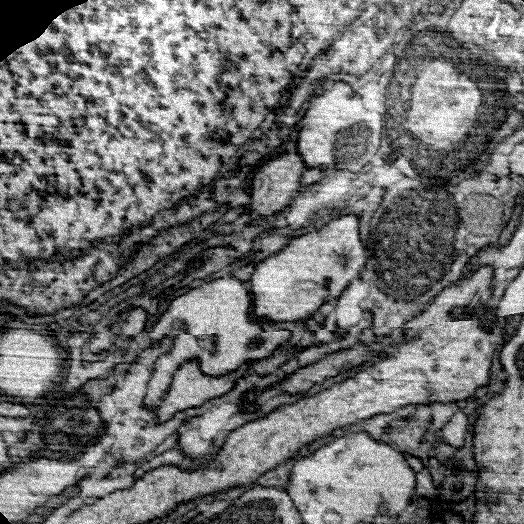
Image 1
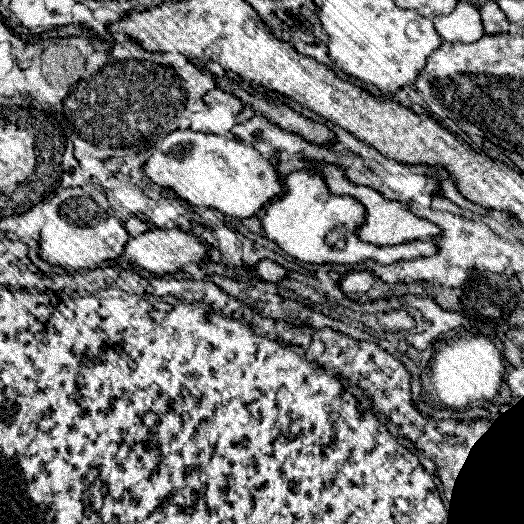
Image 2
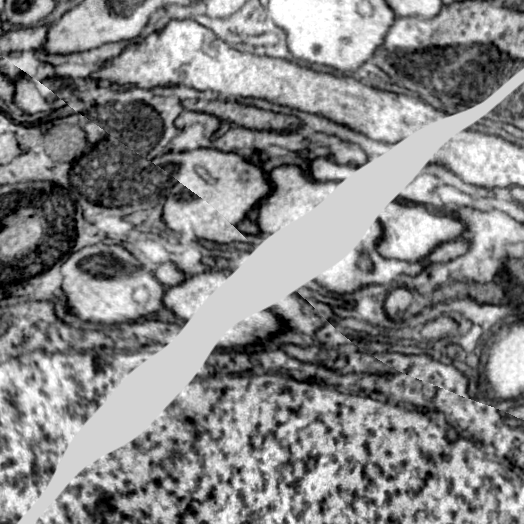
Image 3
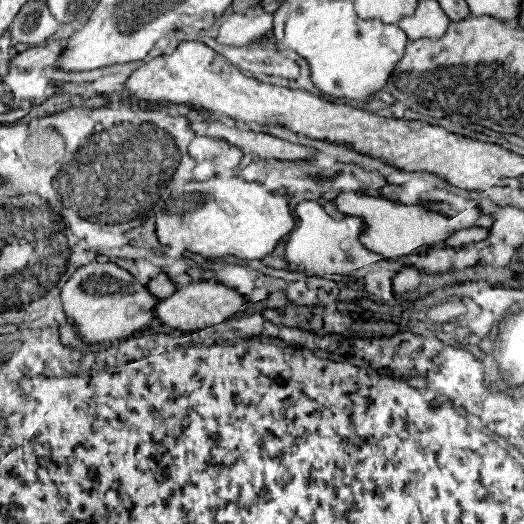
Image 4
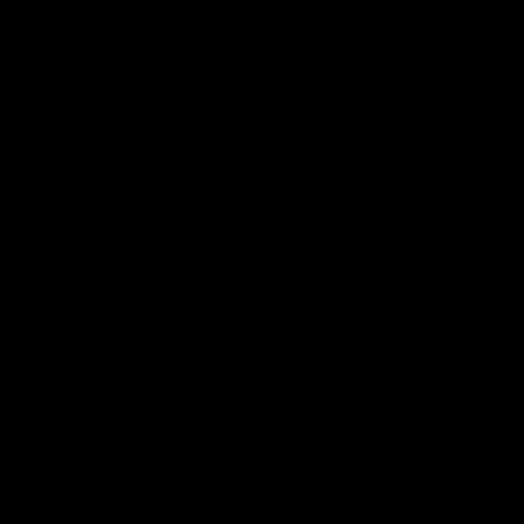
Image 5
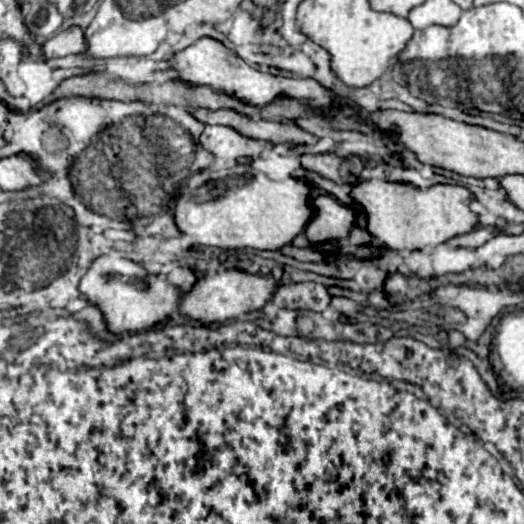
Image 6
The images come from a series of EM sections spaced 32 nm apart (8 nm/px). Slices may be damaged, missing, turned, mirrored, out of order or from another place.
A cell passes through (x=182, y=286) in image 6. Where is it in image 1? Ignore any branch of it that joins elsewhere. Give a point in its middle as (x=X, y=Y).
(x=310, y=175)

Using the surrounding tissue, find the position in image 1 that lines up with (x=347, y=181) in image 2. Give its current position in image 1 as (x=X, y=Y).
(x=248, y=378)

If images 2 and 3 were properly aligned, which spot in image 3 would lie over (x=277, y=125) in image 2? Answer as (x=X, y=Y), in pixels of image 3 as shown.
(x=250, y=128)

